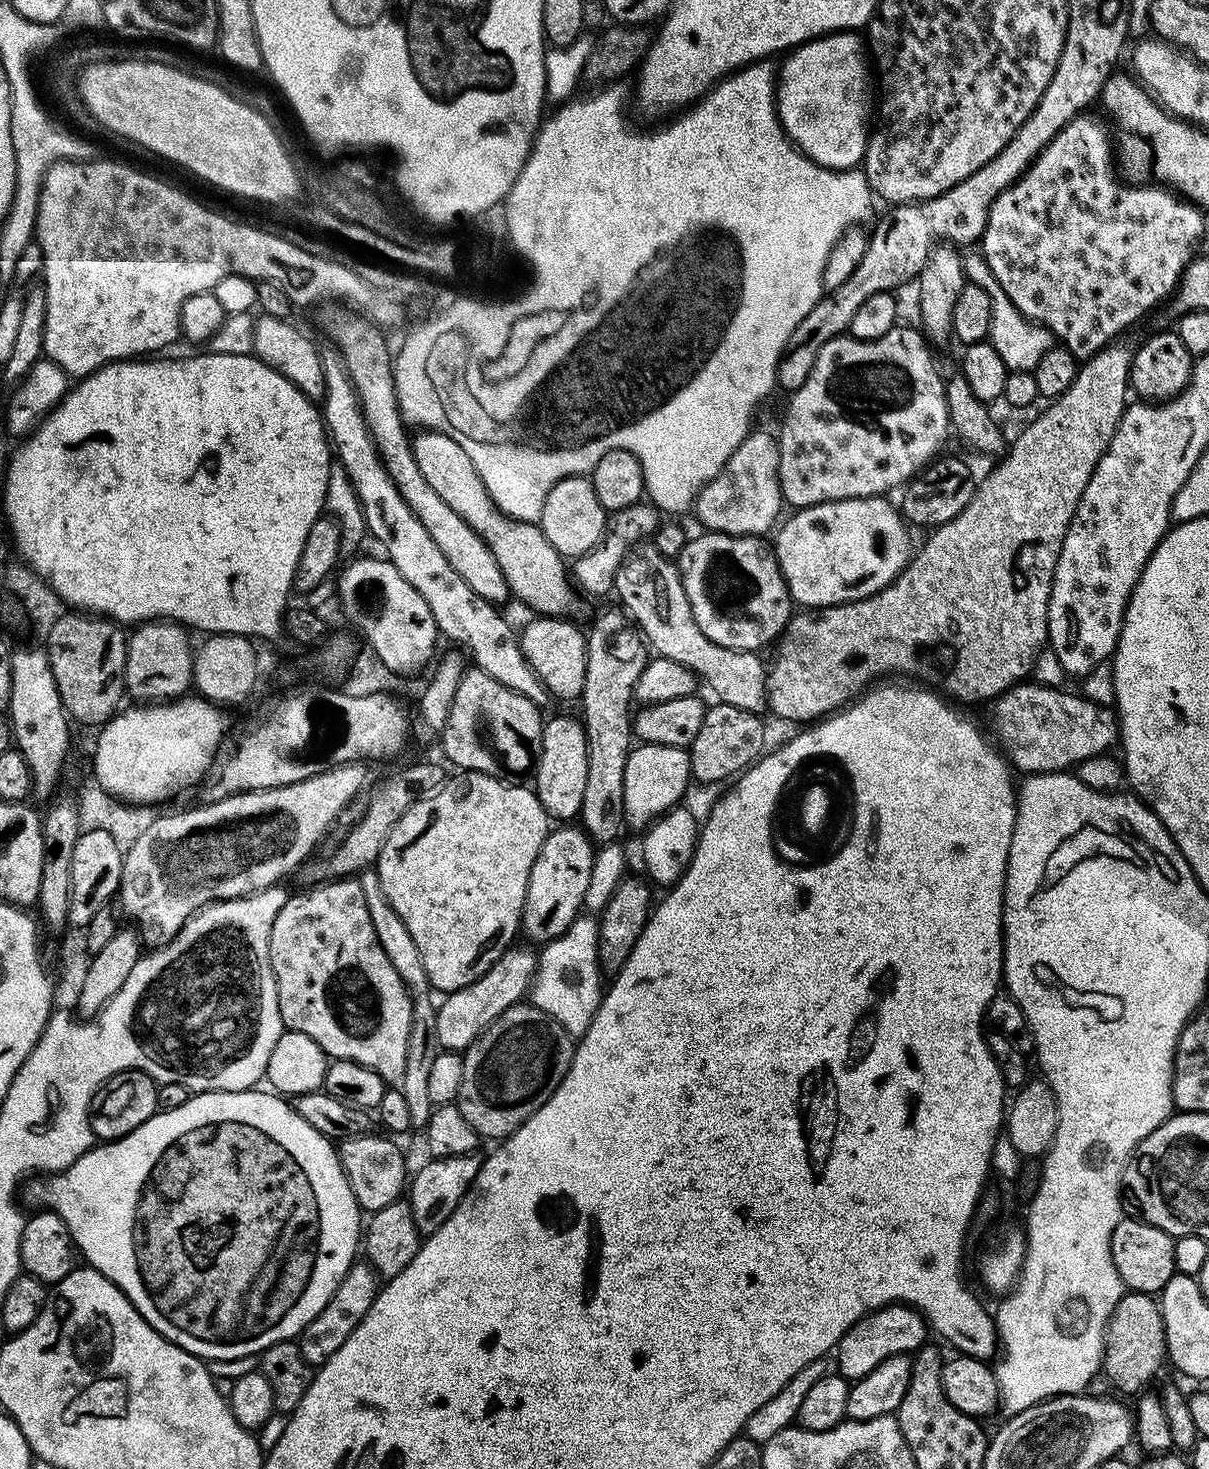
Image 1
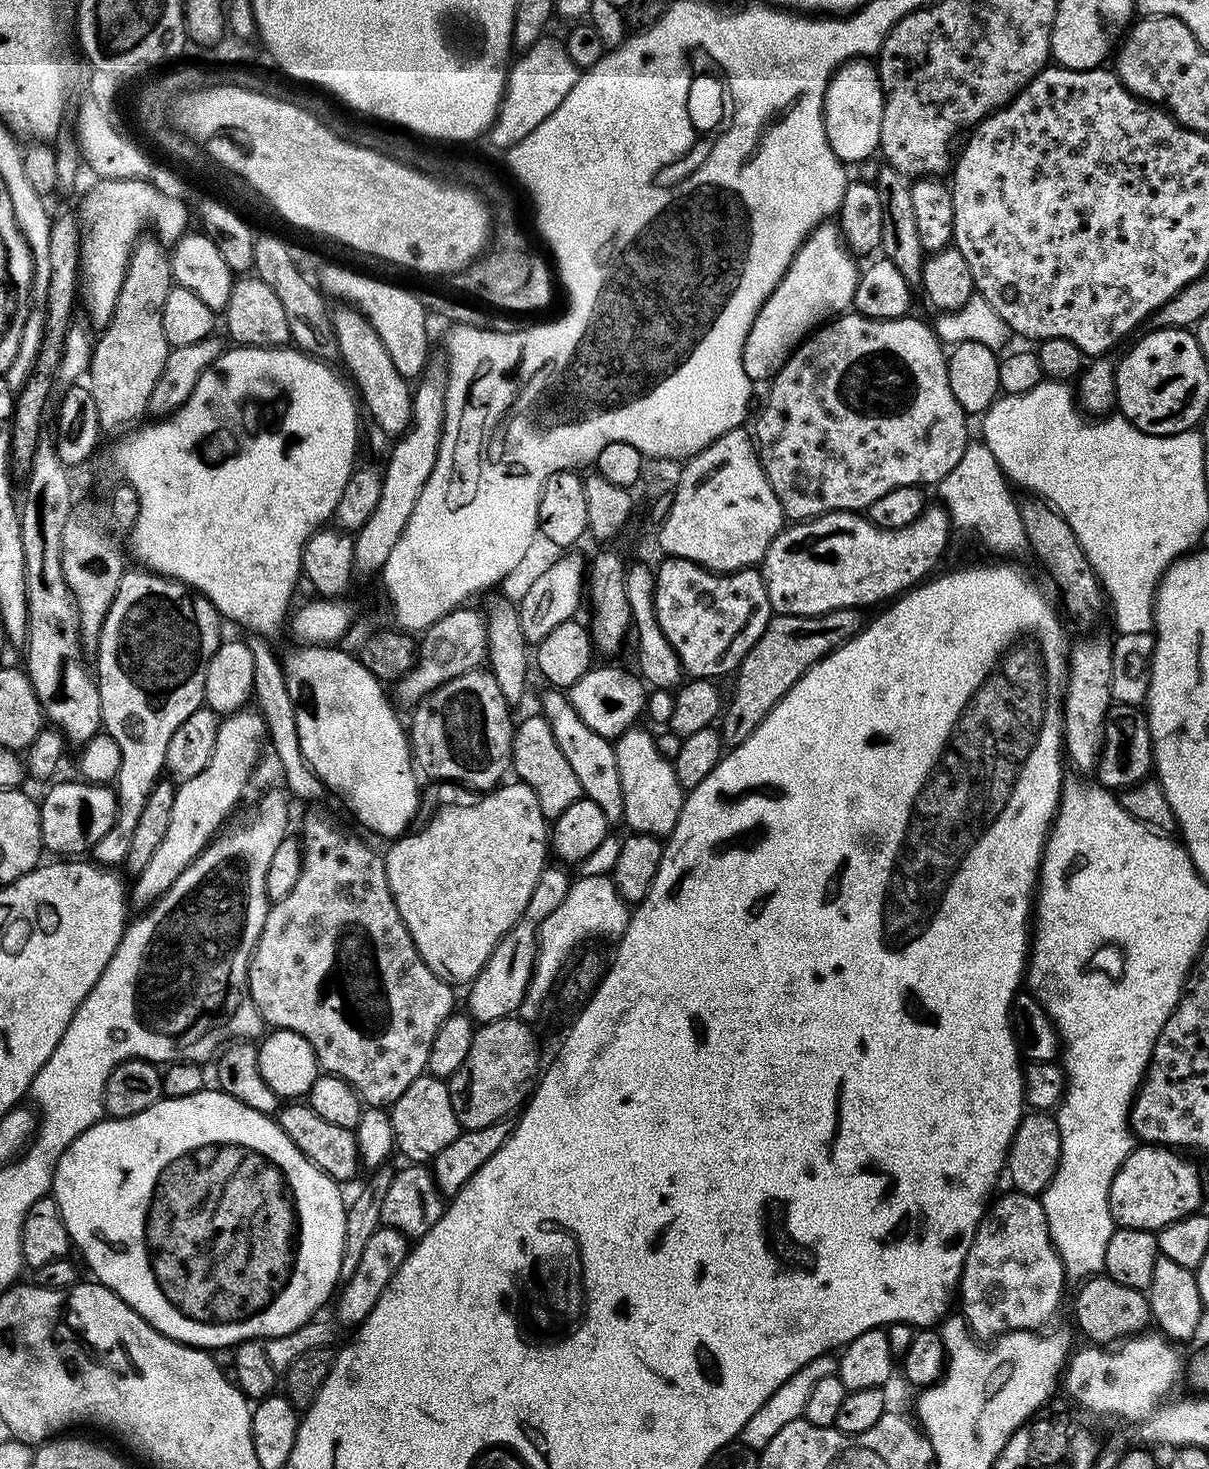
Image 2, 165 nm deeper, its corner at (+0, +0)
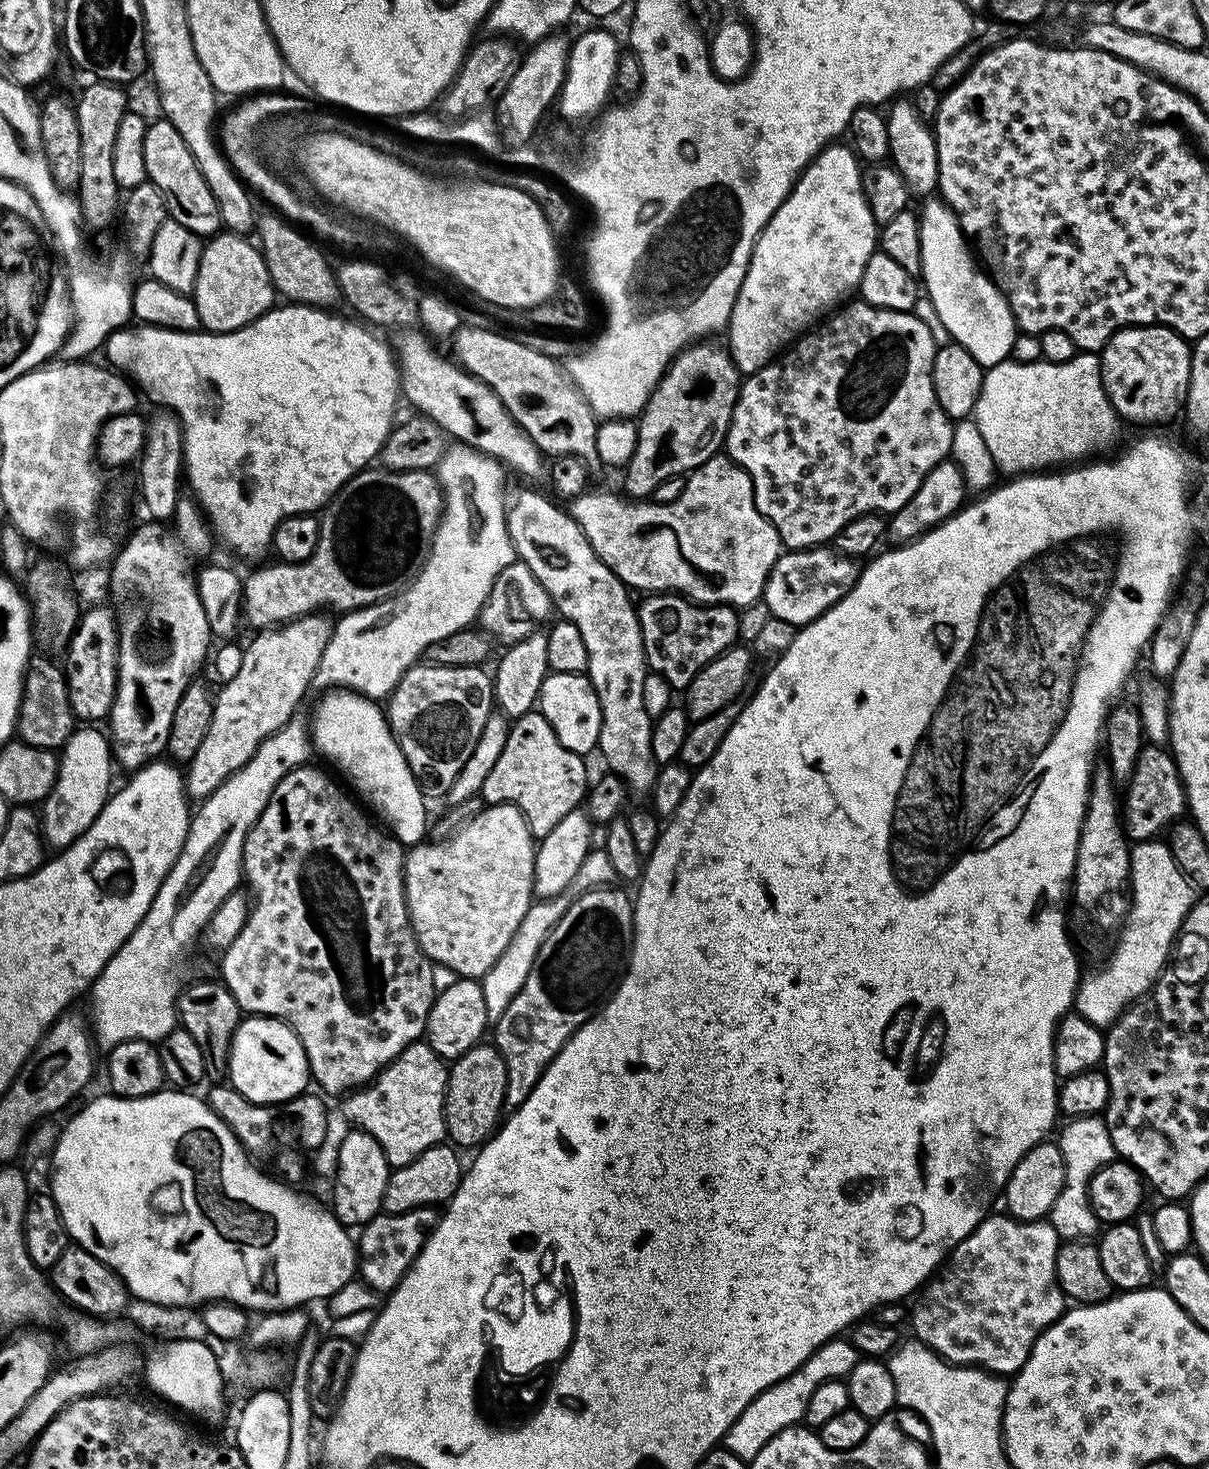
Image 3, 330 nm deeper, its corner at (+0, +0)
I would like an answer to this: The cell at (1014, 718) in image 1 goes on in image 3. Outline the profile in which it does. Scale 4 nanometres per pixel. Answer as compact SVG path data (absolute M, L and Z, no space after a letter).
M1145 743L1137 756L1133 777L1130 778L1128 786L1122 792L1122 823L1125 837L1132 842L1157 839L1163 828L1165 830L1171 829L1183 817L1180 815L1185 815L1187 807L1188 796L1184 793L1184 783L1171 751L1167 747Z

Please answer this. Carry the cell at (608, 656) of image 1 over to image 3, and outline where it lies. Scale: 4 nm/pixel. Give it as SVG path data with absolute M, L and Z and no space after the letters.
M712 342L690 344L683 352L676 355L676 359L664 371L664 377L656 384L651 398L646 402L644 411L639 413L636 424L636 449L623 469L623 472L625 471L625 490L623 491L633 501L647 501L656 493L662 482L666 482L672 476L684 476L692 469L700 468L724 447L724 439L732 421L736 399L740 393L742 373L736 369L731 352L723 343L708 343Z

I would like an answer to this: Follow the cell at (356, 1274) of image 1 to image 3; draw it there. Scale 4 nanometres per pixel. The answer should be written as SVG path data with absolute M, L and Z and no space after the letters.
M419 1208L402 1214L384 1212L363 1225L358 1232L359 1279L377 1294L387 1294L396 1288L436 1227L438 1216L434 1213L432 1208Z

